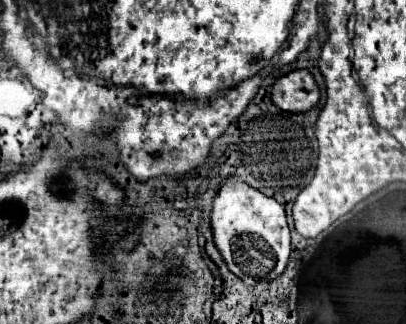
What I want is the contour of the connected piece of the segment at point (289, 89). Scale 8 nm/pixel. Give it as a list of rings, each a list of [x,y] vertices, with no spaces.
[[[307,69],[279,77],[271,87],[271,101],[285,111],[305,113],[319,101],[319,87]]]

